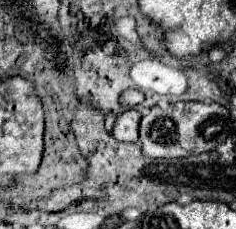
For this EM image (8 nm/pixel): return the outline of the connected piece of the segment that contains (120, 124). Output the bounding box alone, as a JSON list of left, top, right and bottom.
[114,111,140,143]

